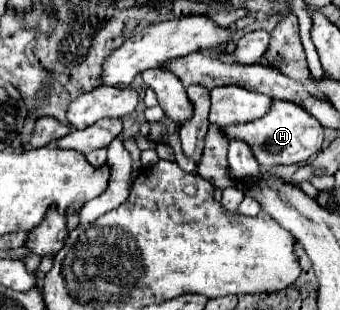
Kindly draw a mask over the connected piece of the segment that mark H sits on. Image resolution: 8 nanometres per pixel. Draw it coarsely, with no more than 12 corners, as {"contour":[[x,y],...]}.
{"contour":[[275,99],[257,121],[223,129],[253,147],[261,167],[319,153],[323,125]]}

